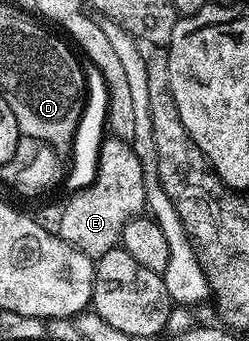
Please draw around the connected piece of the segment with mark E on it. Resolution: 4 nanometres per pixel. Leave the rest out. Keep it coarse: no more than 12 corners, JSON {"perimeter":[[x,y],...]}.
{"perimeter":[[104,138],[59,233],[92,257],[120,246],[145,207],[130,142]]}

